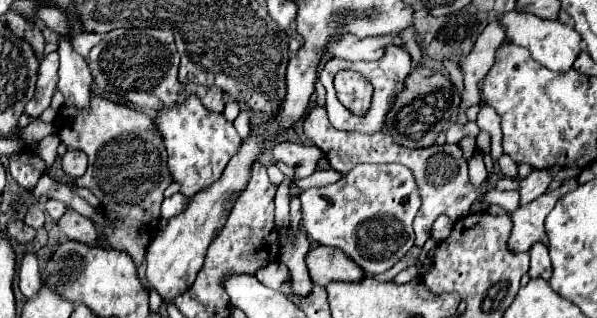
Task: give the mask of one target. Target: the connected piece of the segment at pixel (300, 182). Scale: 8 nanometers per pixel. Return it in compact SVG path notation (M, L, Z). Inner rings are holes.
M327 169L327 171L315 171L311 177L305 179L295 179L295 185L299 189L307 189L307 187L321 187L321 185L331 185L335 181L339 181L341 173L335 169Z

